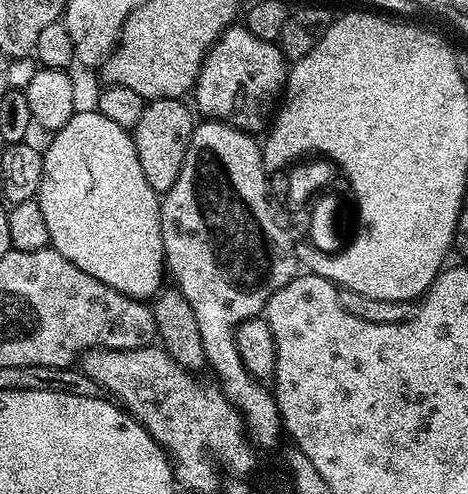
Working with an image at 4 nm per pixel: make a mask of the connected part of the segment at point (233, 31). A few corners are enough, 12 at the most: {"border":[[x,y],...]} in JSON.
{"border":[[233,24],[196,77],[194,106],[269,125],[288,81],[275,42]]}

